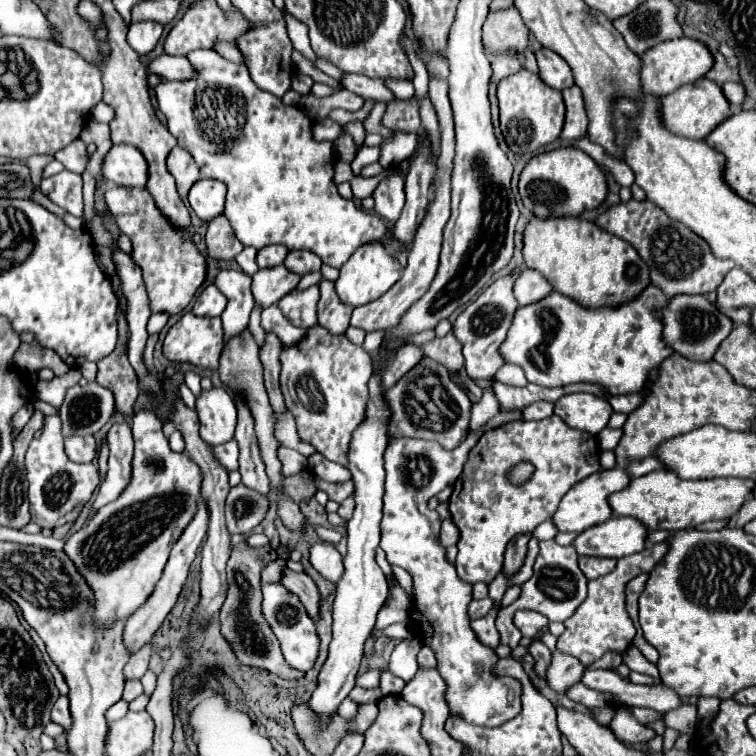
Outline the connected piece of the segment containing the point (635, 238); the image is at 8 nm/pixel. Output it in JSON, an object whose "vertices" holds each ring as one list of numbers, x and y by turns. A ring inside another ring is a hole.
{"vertices":[[630,200,626,204,622,202,616,206,610,206,606,212,602,212,596,218,596,224,606,232,630,242,638,250,638,254,650,268,652,284,658,286,668,298,676,294,714,292,724,280,726,272,736,266,732,260,716,258,704,238,690,232,682,222,670,220,664,214,664,210,650,204,650,200,644,200,644,202]]}

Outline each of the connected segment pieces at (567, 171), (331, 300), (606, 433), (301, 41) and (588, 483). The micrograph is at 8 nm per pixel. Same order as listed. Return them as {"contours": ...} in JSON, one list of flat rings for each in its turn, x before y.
{"contours":[[[572,146,530,158,520,174,518,190,524,206,536,216,580,216,584,210,598,208,608,194,600,166,588,154]],[[320,280,320,300,318,300,318,324,328,328,328,332,346,332,348,316,352,316,352,308,342,304,336,296,334,284,328,280]],[[604,428,604,430,598,434,598,438,600,438,600,448,602,448,602,450,614,450,616,444,618,444,618,440,620,440,620,436,622,436,622,430,620,430,620,428]],[[286,14,286,20,288,20,288,34,290,34,290,40,294,42,294,50,298,50,304,58,308,58,312,64,316,64,316,54,312,52,310,48,310,40,308,40,308,28,304,28,302,22,296,22,292,16]],[[612,468,612,470,600,470,592,476,588,476,588,480,582,480,580,484,576,484,576,488,570,488,564,494,564,500,560,502,560,508,556,510,556,516,552,516,554,526,558,528,558,532,574,532,580,534,590,526,602,524,612,516,612,508,608,506,608,496,616,490,626,488,630,482,630,476,626,474,626,470,622,468]]]}

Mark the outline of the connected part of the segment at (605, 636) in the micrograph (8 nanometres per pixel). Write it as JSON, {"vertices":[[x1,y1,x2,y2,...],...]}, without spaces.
{"vertices":[[668,542,646,546,642,552,620,558,616,568,610,574,604,574,604,576,588,582,588,598,564,622,566,630,558,638,556,650,564,652,568,656,576,656,584,666,588,666,590,662,602,658,606,652,624,654,626,648,630,646,634,634,636,634,636,628,634,628,634,624,632,624,632,620,626,612,626,584,642,572,652,572,652,568,664,558,668,548,670,548]]}

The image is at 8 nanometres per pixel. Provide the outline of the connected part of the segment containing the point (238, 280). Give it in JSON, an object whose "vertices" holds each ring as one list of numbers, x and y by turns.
{"vertices":[[222,270,214,284,228,298,228,306,222,314,224,344,228,344,228,336,238,336,244,328,248,328,248,318,256,304,250,290,252,278,240,270]]}

